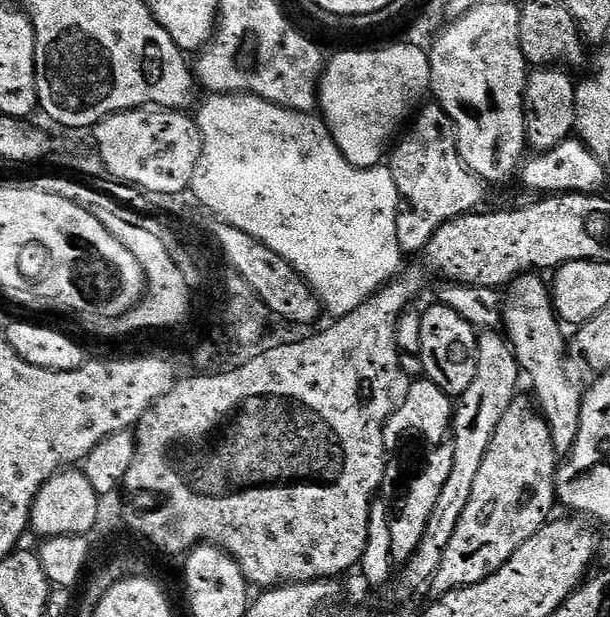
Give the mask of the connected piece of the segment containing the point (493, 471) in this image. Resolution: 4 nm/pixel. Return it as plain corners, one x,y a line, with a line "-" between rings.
513,400
507,415
495,427
491,447
487,447
483,467
479,467
475,487
471,487
467,511
463,511
463,519
459,519
459,527
455,527
455,535
451,535
451,543
447,543
439,571
431,582
434,594
478,585
499,571
517,548
550,520
549,512
557,501
559,455
553,450
545,418
521,400

